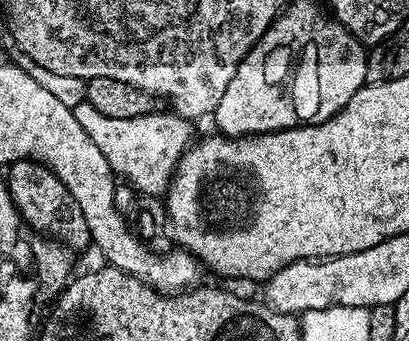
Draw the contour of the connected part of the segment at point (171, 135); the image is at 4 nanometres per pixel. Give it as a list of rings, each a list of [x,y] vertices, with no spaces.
[[[86,100],[79,101],[80,103],[74,105],[73,113],[77,117],[79,124],[83,126],[85,130],[87,130],[88,136],[91,138],[93,142],[95,142],[95,146],[99,147],[99,150],[102,150],[104,157],[107,158],[108,164],[111,166],[114,175],[118,177],[123,176],[125,179],[129,180],[135,189],[140,195],[147,196],[160,196],[162,197],[169,189],[169,184],[172,180],[172,176],[174,171],[177,168],[179,161],[181,160],[182,154],[186,151],[189,145],[194,141],[195,135],[193,136],[193,126],[194,123],[190,119],[185,119],[182,116],[178,116],[174,112],[167,112],[167,114],[161,113],[161,110],[153,111],[147,115],[139,115],[135,118],[111,118],[109,116],[104,116],[97,108],[91,106],[91,104]]]

